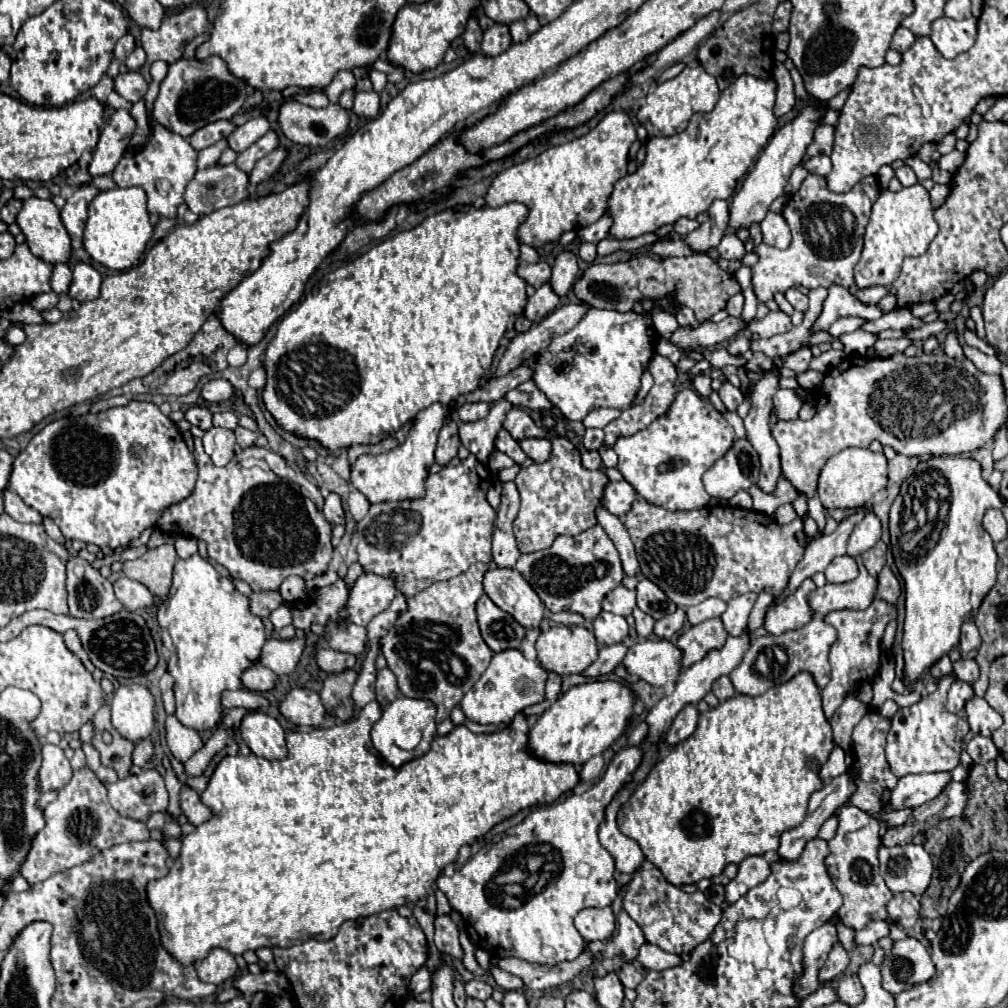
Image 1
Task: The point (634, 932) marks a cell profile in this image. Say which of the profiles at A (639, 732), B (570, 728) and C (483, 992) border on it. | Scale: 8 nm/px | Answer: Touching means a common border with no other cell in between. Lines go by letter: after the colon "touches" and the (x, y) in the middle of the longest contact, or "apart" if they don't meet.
A: apart
B: apart
C: apart

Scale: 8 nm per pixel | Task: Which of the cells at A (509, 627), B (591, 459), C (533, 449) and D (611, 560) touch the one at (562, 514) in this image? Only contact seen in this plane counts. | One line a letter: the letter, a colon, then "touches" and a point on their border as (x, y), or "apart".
A: apart
B: touches (585, 467)
C: touches (549, 455)
D: touches (558, 536)

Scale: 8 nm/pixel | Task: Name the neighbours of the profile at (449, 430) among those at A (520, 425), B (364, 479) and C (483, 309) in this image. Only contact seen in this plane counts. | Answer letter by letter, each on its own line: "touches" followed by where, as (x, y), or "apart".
A: apart
B: touches (440, 430)
C: apart

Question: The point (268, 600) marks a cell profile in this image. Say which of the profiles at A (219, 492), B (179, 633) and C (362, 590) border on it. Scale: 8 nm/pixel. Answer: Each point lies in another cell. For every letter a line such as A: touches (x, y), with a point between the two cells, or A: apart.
A: touches (266, 590)
B: touches (250, 610)
C: apart

